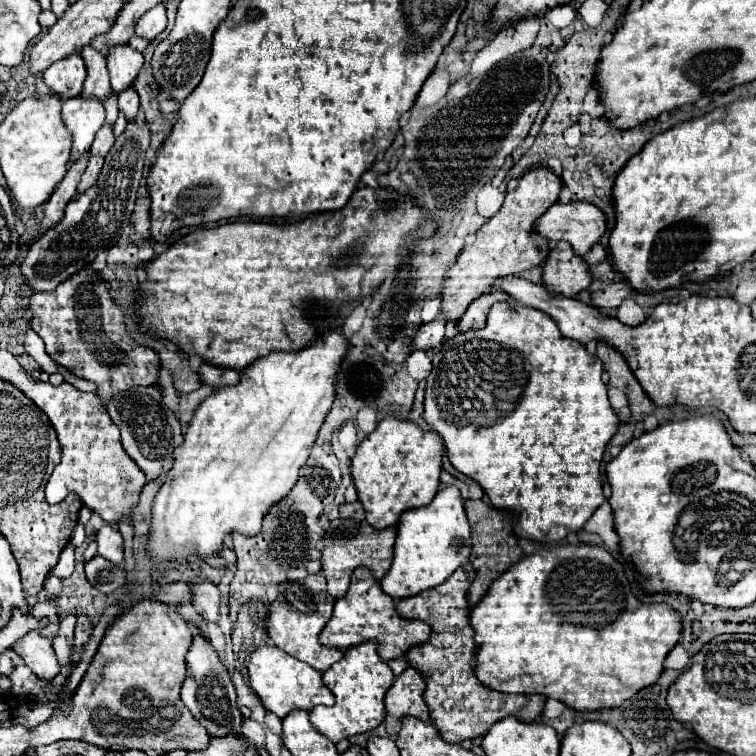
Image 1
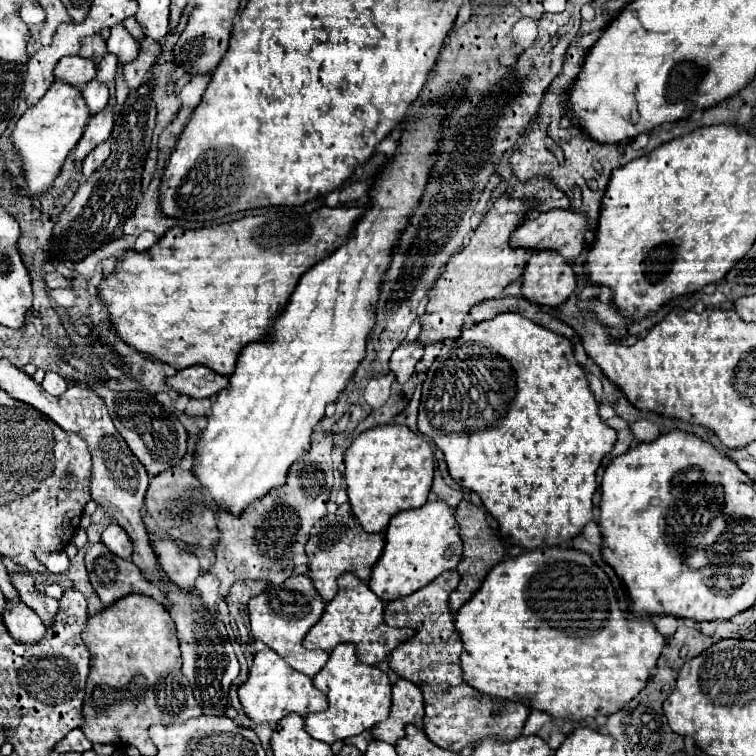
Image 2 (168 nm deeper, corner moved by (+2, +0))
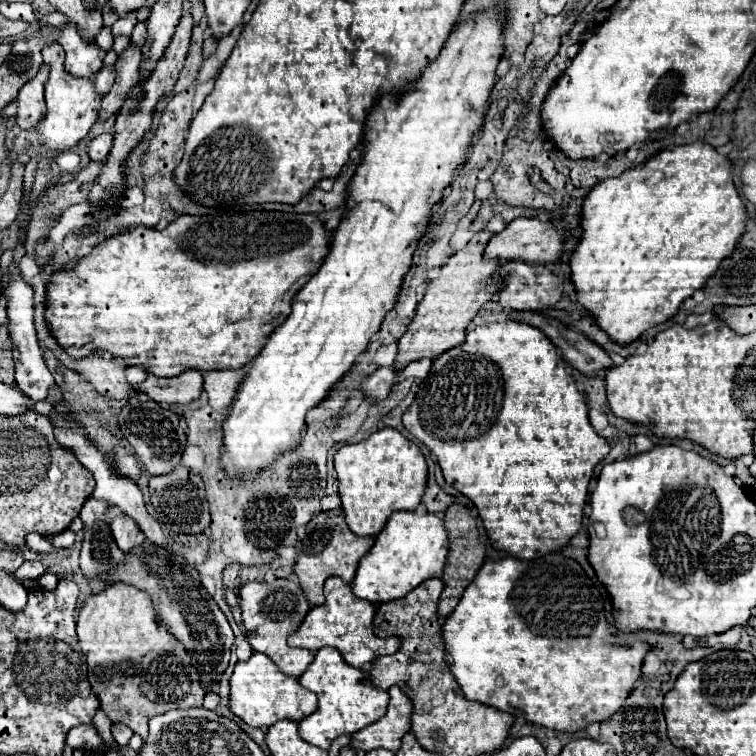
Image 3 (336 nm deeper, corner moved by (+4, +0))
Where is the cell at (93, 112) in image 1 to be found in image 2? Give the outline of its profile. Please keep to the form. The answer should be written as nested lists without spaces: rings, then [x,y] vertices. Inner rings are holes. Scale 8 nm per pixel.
[[[96,80],[88,82],[82,88],[82,96],[84,96],[84,102],[90,110],[90,116],[96,116],[96,112],[104,110],[104,106],[108,104],[108,88]]]

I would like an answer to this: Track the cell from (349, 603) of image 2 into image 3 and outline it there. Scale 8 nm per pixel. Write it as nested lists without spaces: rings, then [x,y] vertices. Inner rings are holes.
[[[328,578],[324,584],[324,596],[326,602],[322,606],[314,606],[310,608],[310,612],[306,614],[304,622],[300,624],[300,628],[290,634],[288,644],[296,646],[296,648],[306,648],[310,652],[316,652],[324,646],[332,646],[336,648],[344,662],[354,666],[354,668],[362,668],[368,662],[374,662],[380,656],[386,654],[394,654],[400,644],[398,638],[378,638],[372,630],[372,618],[374,618],[374,604],[370,604],[368,600],[360,600],[354,596],[352,588],[342,580],[342,578]]]

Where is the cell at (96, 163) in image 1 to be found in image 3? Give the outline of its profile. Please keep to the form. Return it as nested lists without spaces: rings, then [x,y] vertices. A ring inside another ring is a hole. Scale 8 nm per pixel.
[[[110,132],[96,136],[96,138],[90,142],[90,146],[88,146],[88,156],[90,156],[90,160],[104,160],[106,154],[110,152],[112,140],[114,140],[114,136],[112,136]]]

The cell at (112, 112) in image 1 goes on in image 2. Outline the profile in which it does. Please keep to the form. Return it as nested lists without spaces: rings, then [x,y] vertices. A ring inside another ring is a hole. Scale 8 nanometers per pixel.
[[[106,54],[102,64],[98,66],[98,74],[96,74],[96,80],[106,84],[110,90],[116,82],[116,68],[118,68],[118,60],[112,56],[112,54]]]

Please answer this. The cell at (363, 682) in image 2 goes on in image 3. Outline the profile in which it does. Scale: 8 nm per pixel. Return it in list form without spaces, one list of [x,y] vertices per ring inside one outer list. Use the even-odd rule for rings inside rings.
[[[320,648],[320,650],[316,652],[312,664],[310,664],[310,666],[306,668],[306,672],[298,678],[298,682],[300,682],[304,688],[308,688],[310,692],[314,692],[314,694],[318,696],[318,710],[316,710],[314,714],[306,716],[304,720],[300,720],[300,724],[298,724],[298,736],[300,736],[304,742],[312,744],[312,746],[318,746],[318,748],[324,748],[324,750],[326,750],[334,738],[338,738],[338,736],[342,736],[342,734],[348,734],[348,736],[350,736],[350,734],[362,730],[364,726],[368,726],[368,724],[380,720],[380,718],[386,714],[388,692],[374,688],[372,682],[370,682],[370,678],[368,678],[362,670],[348,666],[348,664],[342,660],[340,652],[334,650],[334,648]]]

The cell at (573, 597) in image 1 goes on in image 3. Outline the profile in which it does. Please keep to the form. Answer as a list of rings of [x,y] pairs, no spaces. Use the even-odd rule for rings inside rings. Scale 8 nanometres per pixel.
[[[558,552],[534,560],[508,556],[486,562],[442,626],[446,660],[464,698],[502,712],[514,708],[518,712],[508,714],[524,716],[528,722],[556,732],[578,732],[592,722],[604,722],[624,704],[638,682],[642,660],[650,646],[642,642],[636,642],[630,648],[610,646],[604,642],[606,636],[608,622],[600,590],[576,560]]]

